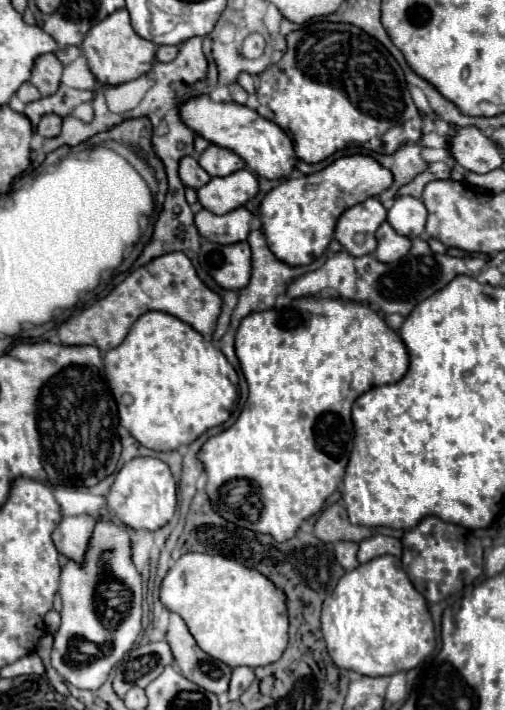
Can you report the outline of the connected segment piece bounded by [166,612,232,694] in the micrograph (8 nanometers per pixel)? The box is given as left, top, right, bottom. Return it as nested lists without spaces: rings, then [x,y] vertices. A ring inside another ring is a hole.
[[[174,612],[170,614],[166,642],[170,644],[174,662],[180,674],[184,674],[184,678],[196,682],[200,688],[214,694],[222,694],[228,690],[232,670],[224,662],[218,662],[206,652],[202,652],[194,642],[192,634],[188,632],[184,620]]]

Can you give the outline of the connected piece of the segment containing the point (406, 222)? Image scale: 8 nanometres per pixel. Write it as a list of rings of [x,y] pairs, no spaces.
[[[398,196],[394,200],[394,206],[388,210],[388,222],[390,226],[408,238],[424,236],[428,210],[422,200],[412,196]]]

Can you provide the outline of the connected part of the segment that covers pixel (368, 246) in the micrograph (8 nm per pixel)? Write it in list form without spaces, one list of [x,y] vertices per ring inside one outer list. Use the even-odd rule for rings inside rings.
[[[366,198],[364,202],[348,208],[336,224],[336,240],[350,254],[372,254],[376,250],[376,230],[386,220],[386,208],[378,198]]]

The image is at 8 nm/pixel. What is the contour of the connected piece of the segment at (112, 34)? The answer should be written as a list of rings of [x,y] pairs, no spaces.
[[[126,8],[116,10],[86,34],[84,44],[82,44],[82,54],[94,72],[94,76],[104,82],[104,84],[122,84],[136,80],[144,74],[150,72],[150,68],[156,62],[156,46],[144,38],[140,38],[132,24],[130,24],[130,14]]]

